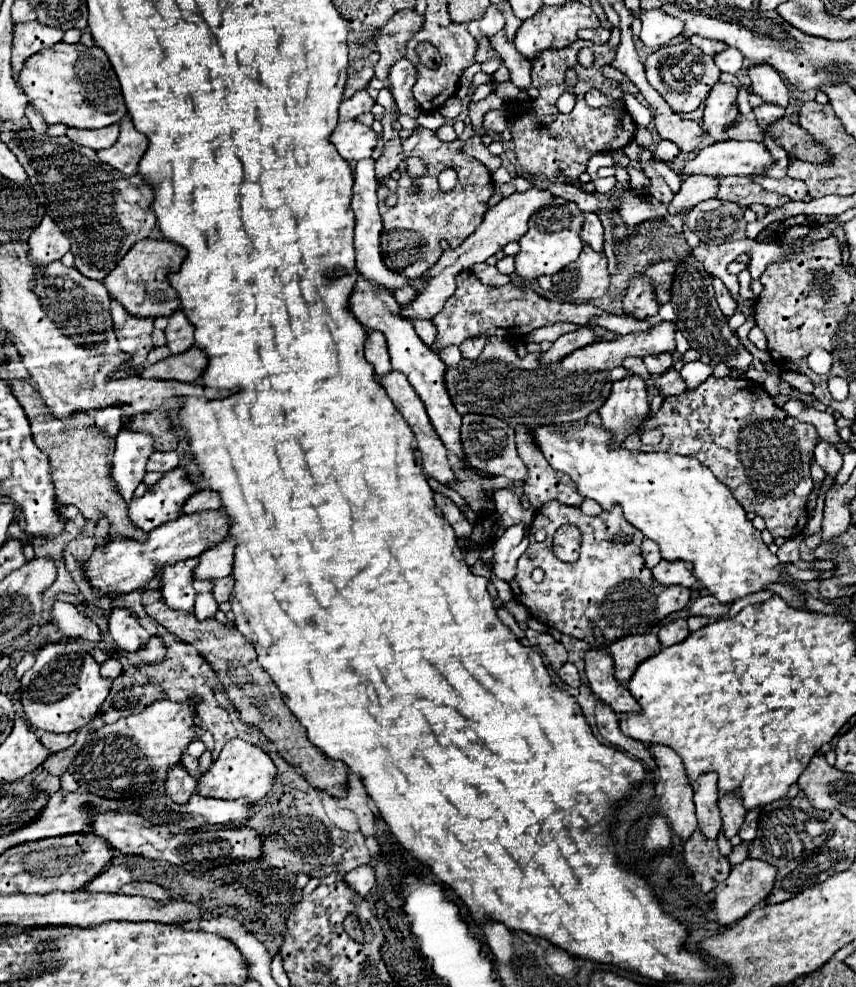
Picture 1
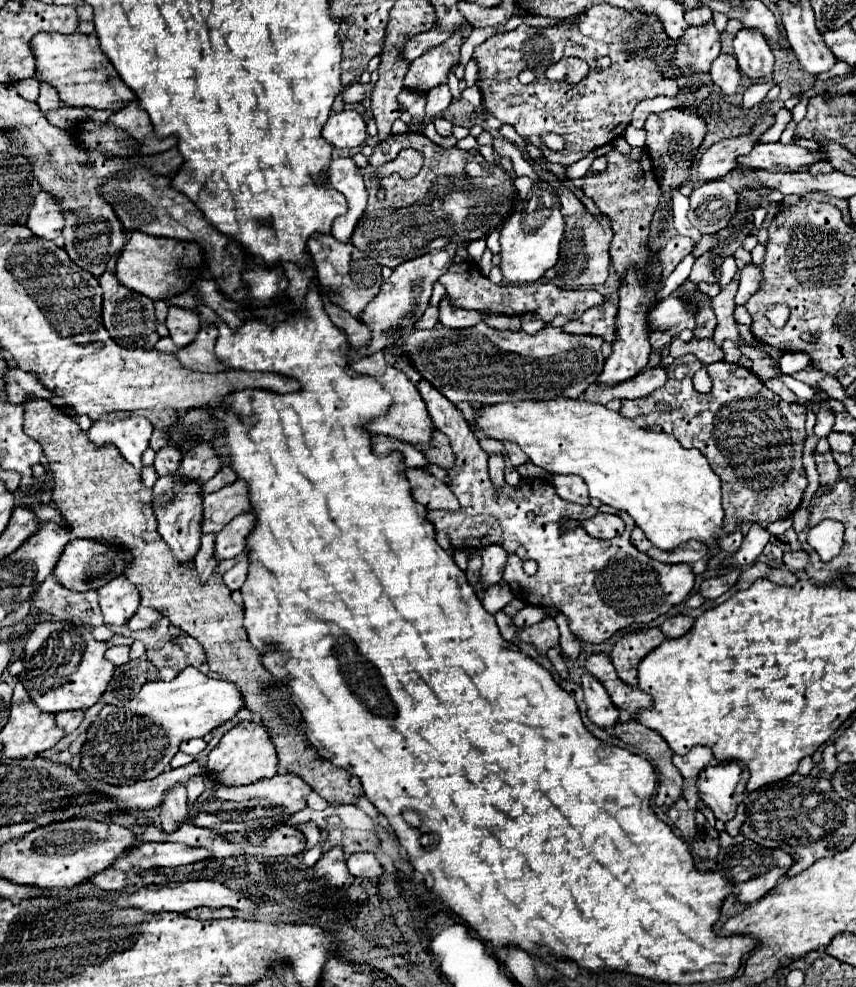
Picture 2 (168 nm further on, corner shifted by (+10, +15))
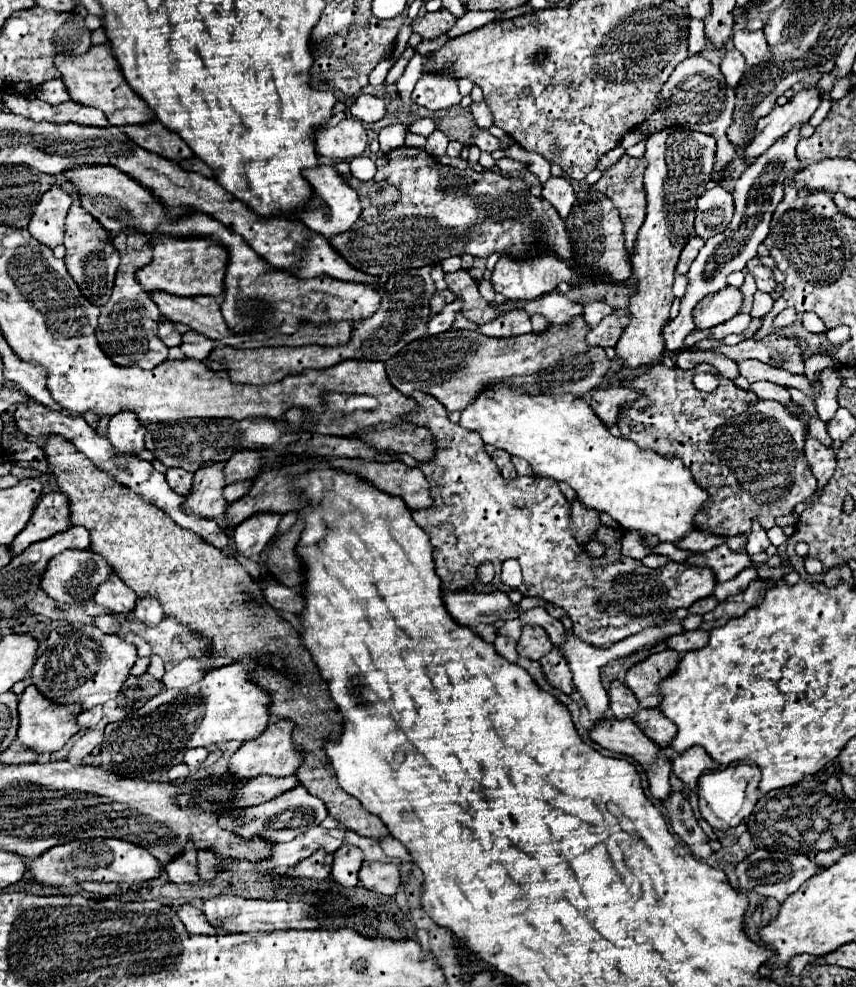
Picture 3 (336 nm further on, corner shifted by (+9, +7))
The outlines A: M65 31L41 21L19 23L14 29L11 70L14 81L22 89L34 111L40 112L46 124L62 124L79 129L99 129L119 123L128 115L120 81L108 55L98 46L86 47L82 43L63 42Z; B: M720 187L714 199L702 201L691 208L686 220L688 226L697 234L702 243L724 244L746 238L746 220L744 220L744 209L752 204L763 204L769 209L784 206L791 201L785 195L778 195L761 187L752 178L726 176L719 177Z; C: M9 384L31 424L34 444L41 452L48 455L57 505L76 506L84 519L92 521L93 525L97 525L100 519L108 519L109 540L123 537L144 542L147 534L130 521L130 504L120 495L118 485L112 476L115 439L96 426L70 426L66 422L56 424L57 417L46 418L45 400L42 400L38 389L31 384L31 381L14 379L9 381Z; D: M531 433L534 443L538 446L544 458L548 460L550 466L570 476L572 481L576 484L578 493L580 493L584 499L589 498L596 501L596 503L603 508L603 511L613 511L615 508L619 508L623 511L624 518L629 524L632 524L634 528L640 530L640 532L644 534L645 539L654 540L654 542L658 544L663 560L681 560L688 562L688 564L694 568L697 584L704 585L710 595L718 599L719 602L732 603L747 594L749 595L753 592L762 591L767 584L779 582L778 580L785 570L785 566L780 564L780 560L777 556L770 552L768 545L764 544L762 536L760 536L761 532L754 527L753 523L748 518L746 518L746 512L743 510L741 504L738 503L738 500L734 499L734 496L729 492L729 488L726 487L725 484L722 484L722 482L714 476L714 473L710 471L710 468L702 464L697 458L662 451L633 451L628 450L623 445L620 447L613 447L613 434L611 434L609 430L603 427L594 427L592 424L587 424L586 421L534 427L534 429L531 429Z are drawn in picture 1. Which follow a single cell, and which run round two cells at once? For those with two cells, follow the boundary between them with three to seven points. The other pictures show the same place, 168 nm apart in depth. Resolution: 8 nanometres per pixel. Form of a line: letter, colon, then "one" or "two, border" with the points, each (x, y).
A: two, border (62, 42), (36, 51), (23, 64), (17, 81)
B: two, border (715, 198), (734, 201), (744, 208)
C: one
D: one

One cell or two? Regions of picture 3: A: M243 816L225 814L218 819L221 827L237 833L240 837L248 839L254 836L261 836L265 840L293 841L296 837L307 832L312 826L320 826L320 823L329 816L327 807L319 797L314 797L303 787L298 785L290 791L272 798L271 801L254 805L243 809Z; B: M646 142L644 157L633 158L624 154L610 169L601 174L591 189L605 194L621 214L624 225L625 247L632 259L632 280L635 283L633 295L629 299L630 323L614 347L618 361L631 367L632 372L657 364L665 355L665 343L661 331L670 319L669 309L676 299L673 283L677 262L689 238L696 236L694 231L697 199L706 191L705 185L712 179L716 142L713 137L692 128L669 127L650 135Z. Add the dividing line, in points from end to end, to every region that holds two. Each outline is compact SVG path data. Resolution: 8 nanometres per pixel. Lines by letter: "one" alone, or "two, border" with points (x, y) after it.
A: one
B: two, border (644, 157), (647, 163), (643, 171), (646, 203), (645, 216), (637, 231), (631, 254)

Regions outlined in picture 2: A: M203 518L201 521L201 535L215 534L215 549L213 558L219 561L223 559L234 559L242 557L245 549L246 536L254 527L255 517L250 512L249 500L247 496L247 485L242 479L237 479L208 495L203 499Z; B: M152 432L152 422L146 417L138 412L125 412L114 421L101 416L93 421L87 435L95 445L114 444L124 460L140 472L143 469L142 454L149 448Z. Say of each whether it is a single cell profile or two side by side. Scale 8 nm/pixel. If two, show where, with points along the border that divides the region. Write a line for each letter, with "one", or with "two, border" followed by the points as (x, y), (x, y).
A: two, border (249, 511), (234, 516), (215, 534)
B: one

